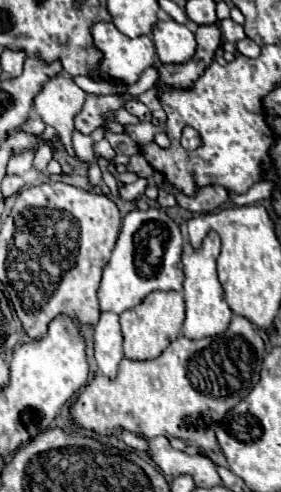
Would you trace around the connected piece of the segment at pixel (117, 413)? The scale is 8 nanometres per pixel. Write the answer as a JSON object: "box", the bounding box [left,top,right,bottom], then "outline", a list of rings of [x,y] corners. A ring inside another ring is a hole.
{"box":[70,316,264,464],"outline":[[[234,316],[228,330],[216,336],[216,354],[214,338],[188,340],[180,336],[158,358],[122,358],[114,380],[96,374],[72,404],[70,420],[100,436],[126,430],[144,438],[180,438],[218,464],[222,450],[218,448],[216,428],[226,412],[246,398],[258,382],[264,354],[264,342],[254,326],[246,318]]]}

